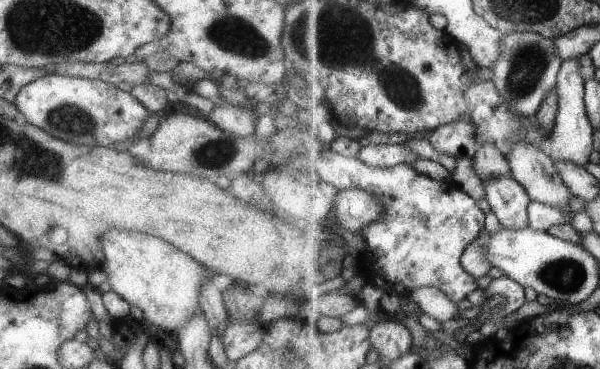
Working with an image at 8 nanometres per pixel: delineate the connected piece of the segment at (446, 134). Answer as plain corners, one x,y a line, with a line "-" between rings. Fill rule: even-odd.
465,114
461,120
439,126
429,134
431,144
438,150
456,158
475,159
479,147
479,128
473,118
469,120

